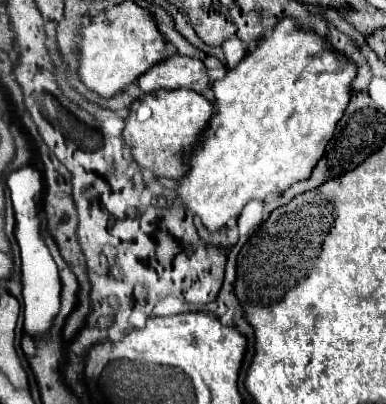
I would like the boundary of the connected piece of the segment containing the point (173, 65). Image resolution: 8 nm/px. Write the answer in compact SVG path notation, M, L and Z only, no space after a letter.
M170 55L168 59L156 63L150 67L136 85L142 89L142 93L150 93L156 89L192 89L202 93L210 87L210 79L206 75L206 67L198 59L182 57L182 55Z

